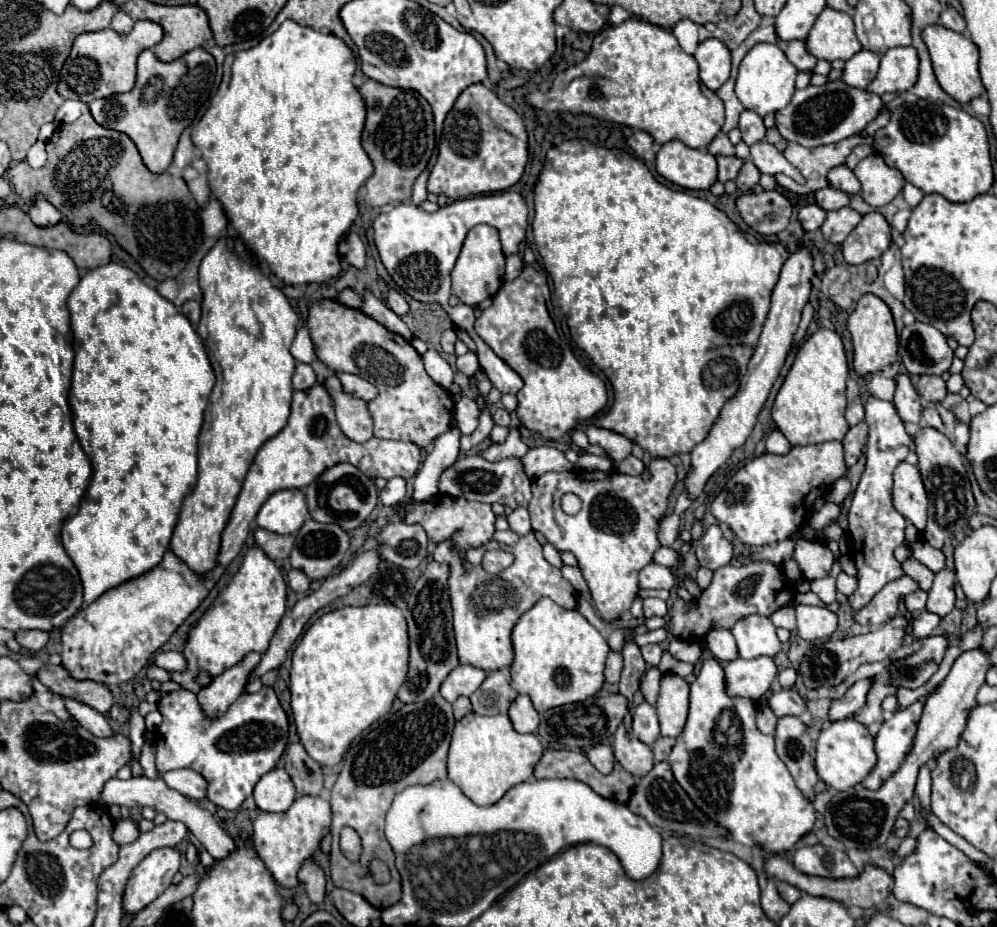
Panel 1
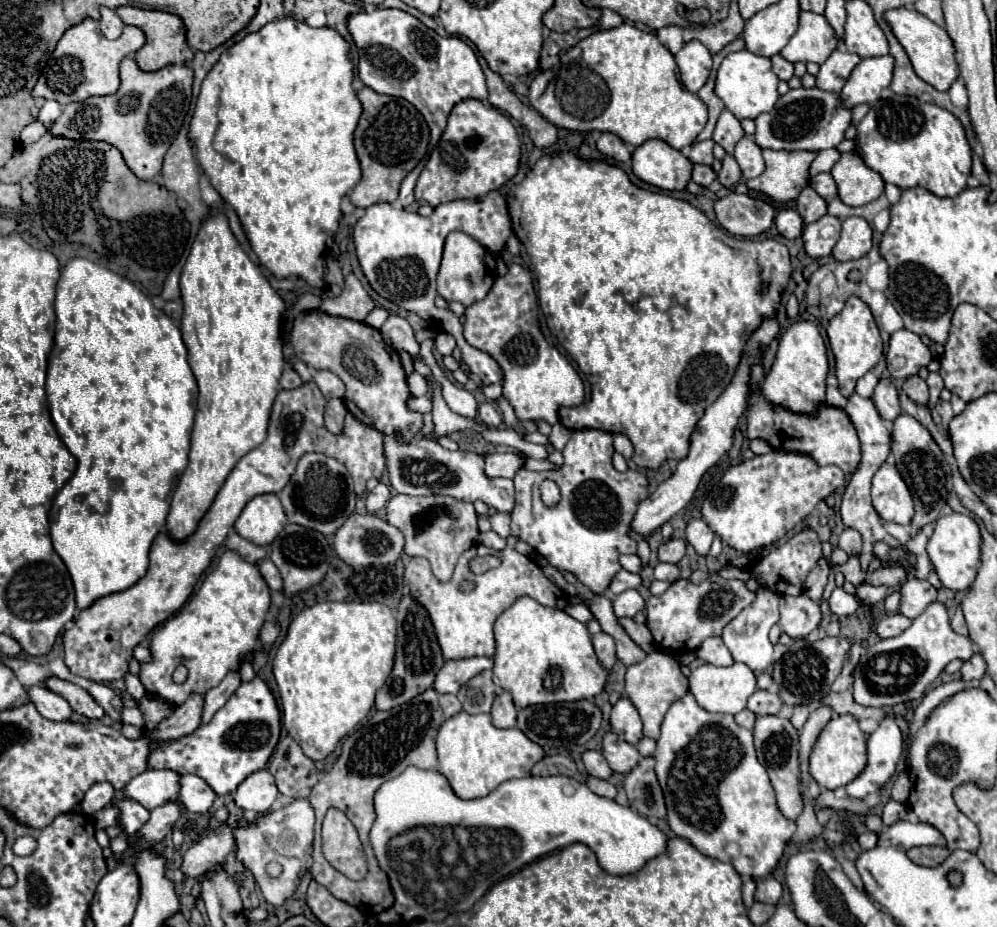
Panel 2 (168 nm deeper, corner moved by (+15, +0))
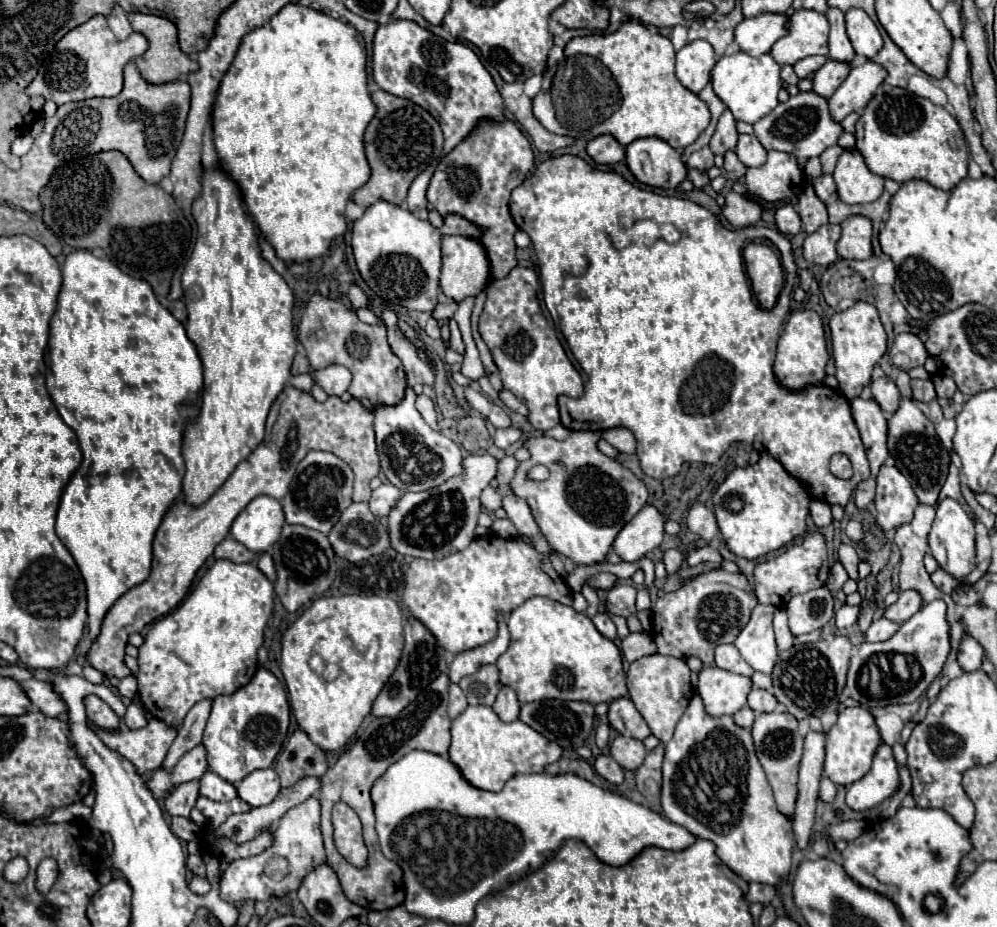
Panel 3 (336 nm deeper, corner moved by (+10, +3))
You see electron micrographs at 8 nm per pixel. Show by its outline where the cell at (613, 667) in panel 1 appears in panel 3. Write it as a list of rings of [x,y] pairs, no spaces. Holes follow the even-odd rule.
[[[599,612],[599,614],[593,618],[593,624],[595,624],[595,628],[597,628],[605,638],[609,638],[609,640],[617,640],[615,624],[613,624],[603,612]]]

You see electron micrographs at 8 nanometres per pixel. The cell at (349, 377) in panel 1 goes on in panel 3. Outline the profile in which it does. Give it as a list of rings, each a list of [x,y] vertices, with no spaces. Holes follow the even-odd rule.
[[[333,364],[315,372],[317,384],[331,396],[341,396],[351,384],[351,372],[345,366]]]

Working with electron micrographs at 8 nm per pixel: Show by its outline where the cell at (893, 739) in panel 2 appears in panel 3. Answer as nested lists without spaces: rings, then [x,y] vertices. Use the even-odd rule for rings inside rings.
[[[881,744],[875,752],[871,770],[847,790],[847,804],[853,810],[867,810],[899,788],[899,768],[891,746]]]

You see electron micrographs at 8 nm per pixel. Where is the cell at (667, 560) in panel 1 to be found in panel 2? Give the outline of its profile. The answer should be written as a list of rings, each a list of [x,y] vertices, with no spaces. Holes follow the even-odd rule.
[[[620,555],[618,557],[618,563],[622,565],[622,569],[626,569],[630,573],[640,573],[640,569],[642,569],[640,559],[636,555]]]

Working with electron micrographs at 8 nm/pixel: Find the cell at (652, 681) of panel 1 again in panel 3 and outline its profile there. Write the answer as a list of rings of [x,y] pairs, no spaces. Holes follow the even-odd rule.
[[[641,632],[641,634],[629,634],[627,638],[623,638],[621,640],[621,652],[623,652],[627,662],[635,662],[643,656],[655,654],[657,646],[649,634]]]

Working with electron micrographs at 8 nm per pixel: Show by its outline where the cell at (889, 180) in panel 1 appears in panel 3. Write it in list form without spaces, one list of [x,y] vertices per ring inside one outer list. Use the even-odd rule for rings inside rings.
[[[845,150],[833,172],[837,194],[845,204],[875,202],[883,194],[883,178],[873,174],[857,150]]]

